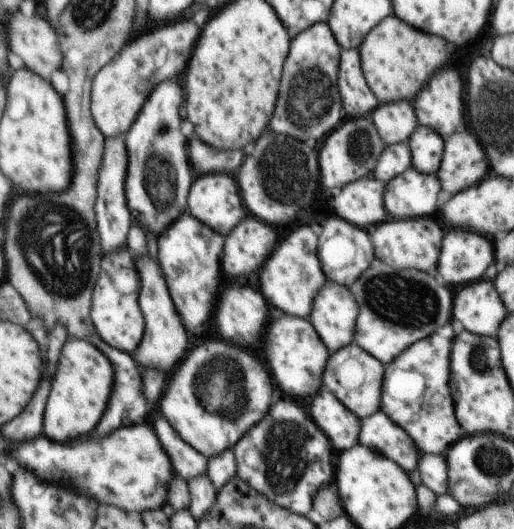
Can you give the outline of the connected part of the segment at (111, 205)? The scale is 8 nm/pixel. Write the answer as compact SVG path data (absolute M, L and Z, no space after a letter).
M120 135L116 139L106 139L106 151L102 157L100 167L100 181L98 181L98 199L96 199L96 219L98 219L98 233L100 234L100 247L102 256L114 253L116 249L127 245L127 233L132 225L126 197L124 197L124 181L126 181L126 169L128 169L128 149L124 147L126 135Z

